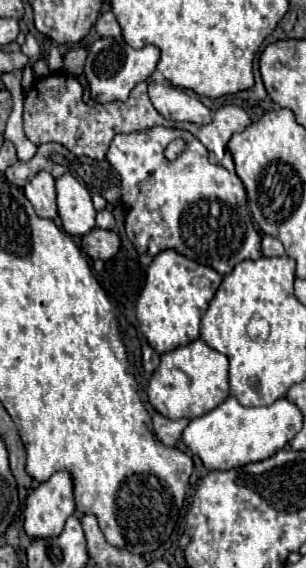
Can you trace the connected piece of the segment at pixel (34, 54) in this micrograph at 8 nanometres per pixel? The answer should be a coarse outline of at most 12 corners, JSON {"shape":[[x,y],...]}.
{"shape":[[32,34],[26,36],[22,52],[36,62],[40,58],[40,44]]}

